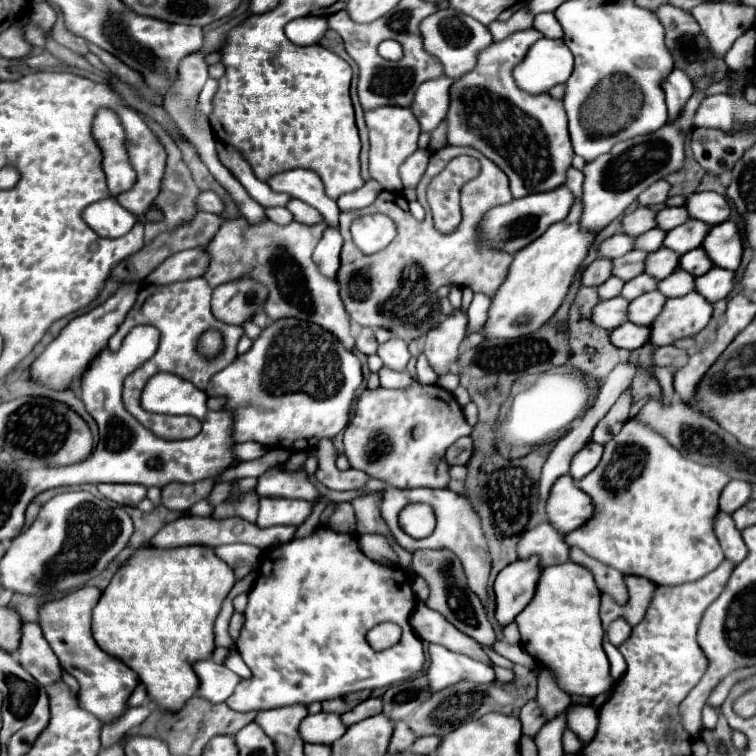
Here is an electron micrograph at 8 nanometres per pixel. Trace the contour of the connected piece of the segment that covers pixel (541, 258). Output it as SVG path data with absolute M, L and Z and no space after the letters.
M569 169L567 183L569 191L573 193L575 201L571 205L569 215L553 223L539 239L535 239L531 245L515 253L515 259L509 267L509 277L499 287L497 295L491 299L489 319L485 323L483 333L487 337L523 337L533 331L537 331L543 323L547 323L555 311L561 307L565 295L569 293L571 283L575 281L575 275L583 263L583 259L589 253L589 247L595 243L599 231L589 231L581 227L581 189L583 189L583 173L577 169Z

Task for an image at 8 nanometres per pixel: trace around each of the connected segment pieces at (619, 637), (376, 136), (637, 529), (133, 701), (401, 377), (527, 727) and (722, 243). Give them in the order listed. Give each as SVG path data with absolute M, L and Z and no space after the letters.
M623 617L615 619L615 621L609 625L609 629L607 629L607 637L609 637L609 641L611 641L615 647L619 647L619 645L629 637L629 633L631 633L631 625L625 623Z
M383 105L371 111L365 111L365 123L369 129L369 173L373 179L377 179L383 189L399 193L403 189L399 167L401 163L417 149L417 139L421 133L419 121L413 115L411 107L399 107L399 105Z
M637 417L629 419L605 445L597 469L577 481L593 497L595 513L565 539L623 575L639 575L655 585L697 581L723 561L713 527L719 495L729 481L725 471L687 461L661 433Z
M139 683L139 685L133 689L131 699L127 701L127 707L139 707L139 705L145 705L145 701L147 701L147 691L145 691L143 683Z
M387 367L381 369L379 377L381 377L381 387L385 387L385 389L407 389L413 383L413 379L407 373L397 373Z
M531 699L525 703L525 707L521 709L521 715L519 715L521 723L523 723L523 735L527 737L535 737L541 729L541 725L547 723L547 717L543 715L543 711L539 709L537 701Z
M723 221L711 227L703 241L703 249L715 265L737 271L743 257L743 239L739 227L733 221Z

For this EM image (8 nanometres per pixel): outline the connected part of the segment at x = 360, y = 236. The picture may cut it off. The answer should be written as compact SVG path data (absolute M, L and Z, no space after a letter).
M371 213L357 217L351 223L351 235L355 245L363 253L377 253L395 239L395 225L391 217L381 213Z

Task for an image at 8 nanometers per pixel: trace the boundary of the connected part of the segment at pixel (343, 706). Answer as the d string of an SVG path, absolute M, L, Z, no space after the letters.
M371 689L355 691L355 693L349 693L349 695L337 697L337 699L323 701L323 711L327 711L327 713L335 713L335 711L339 711L339 715L341 715L341 711L347 713L349 709L357 707L361 701L365 701L365 699L369 699L369 697L371 697Z

